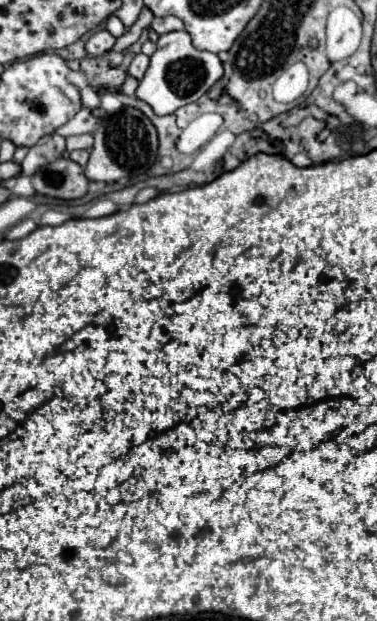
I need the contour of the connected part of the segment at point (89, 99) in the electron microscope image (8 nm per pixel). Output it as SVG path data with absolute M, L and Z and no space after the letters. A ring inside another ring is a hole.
M87 86L87 88L81 90L81 106L83 106L83 108L95 108L95 106L99 106L99 104L101 104L101 102L99 102L99 96L93 92L91 86Z

